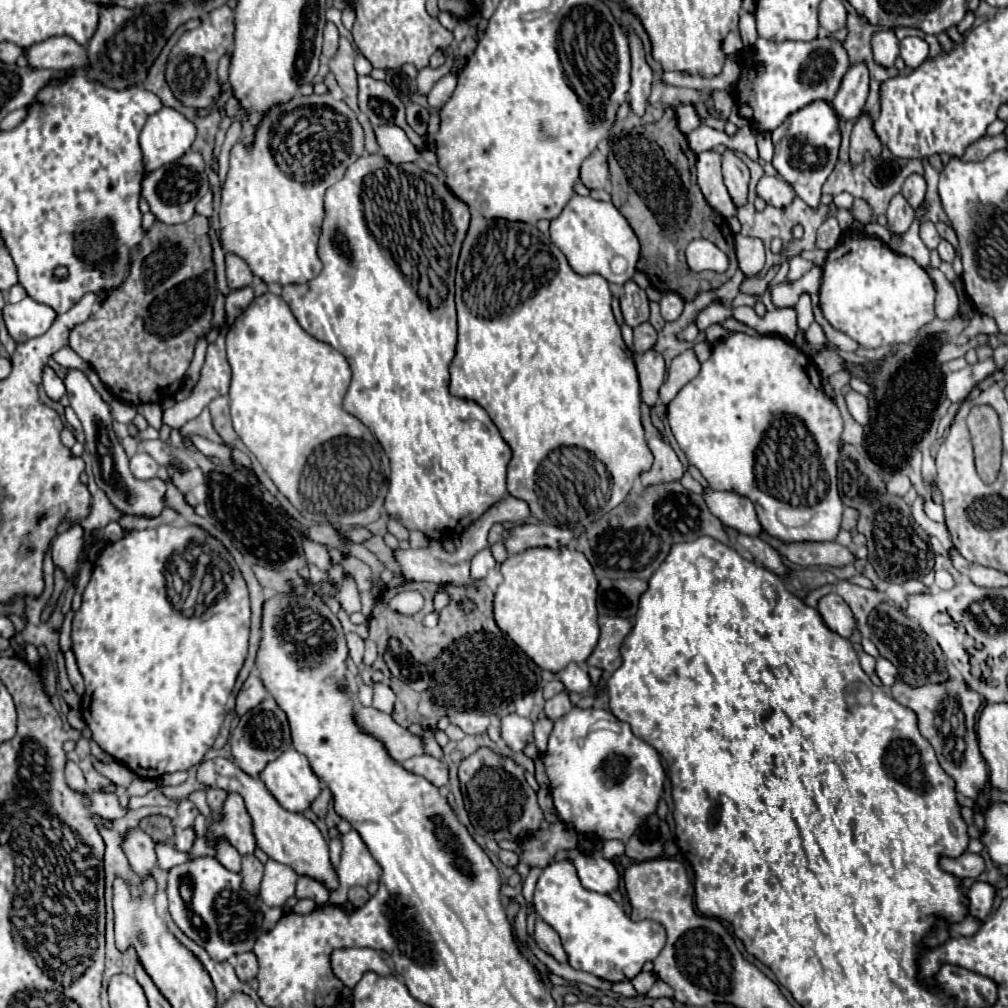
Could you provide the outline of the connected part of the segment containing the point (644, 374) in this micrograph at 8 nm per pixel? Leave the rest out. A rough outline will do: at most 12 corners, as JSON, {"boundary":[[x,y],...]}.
{"boundary":[[646,350],[636,360],[642,400],[654,406],[664,382],[664,358]]}

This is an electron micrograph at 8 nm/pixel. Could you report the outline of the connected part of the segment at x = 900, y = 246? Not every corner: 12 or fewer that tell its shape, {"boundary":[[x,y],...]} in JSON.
{"boundary":[[918,216],[904,234],[890,232],[890,246],[930,268],[930,250],[918,236]]}

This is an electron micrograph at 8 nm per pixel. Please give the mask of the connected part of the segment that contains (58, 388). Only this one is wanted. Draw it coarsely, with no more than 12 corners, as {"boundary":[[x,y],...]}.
{"boundary":[[44,368],[42,386],[54,402],[66,394],[62,378],[52,368]]}

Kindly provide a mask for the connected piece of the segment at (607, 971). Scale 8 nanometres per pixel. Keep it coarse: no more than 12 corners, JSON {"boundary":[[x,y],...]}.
{"boundary":[[568,860],[544,868],[534,908],[568,964],[632,980],[666,944],[586,890]]}

